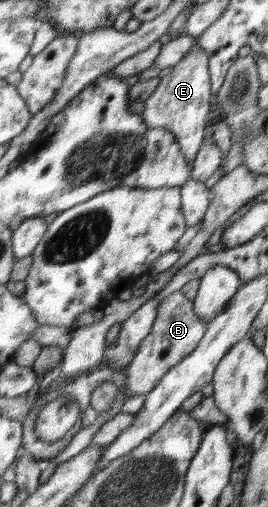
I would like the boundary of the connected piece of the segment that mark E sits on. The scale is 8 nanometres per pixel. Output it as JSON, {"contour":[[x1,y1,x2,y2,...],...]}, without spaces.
{"contour":[[198,37,184,55,184,58,174,65,172,72,162,76,160,84,150,98,141,104,140,114,149,128,165,127,180,140,181,151,193,163,196,153,202,146,204,129,206,129,209,107,214,94,211,90,211,80,208,68,208,53,202,50]]}

